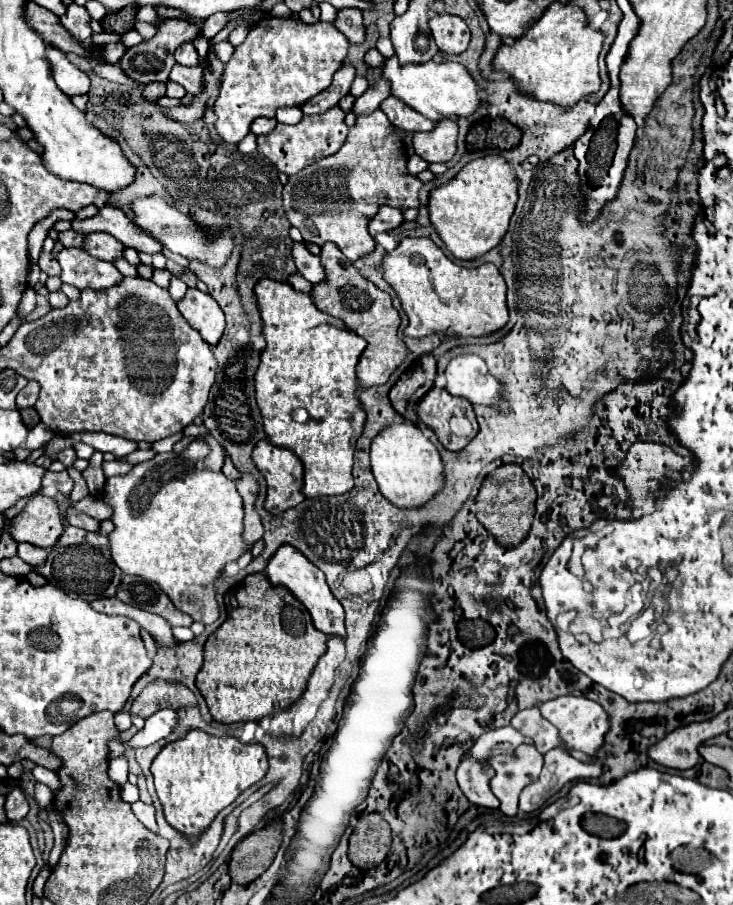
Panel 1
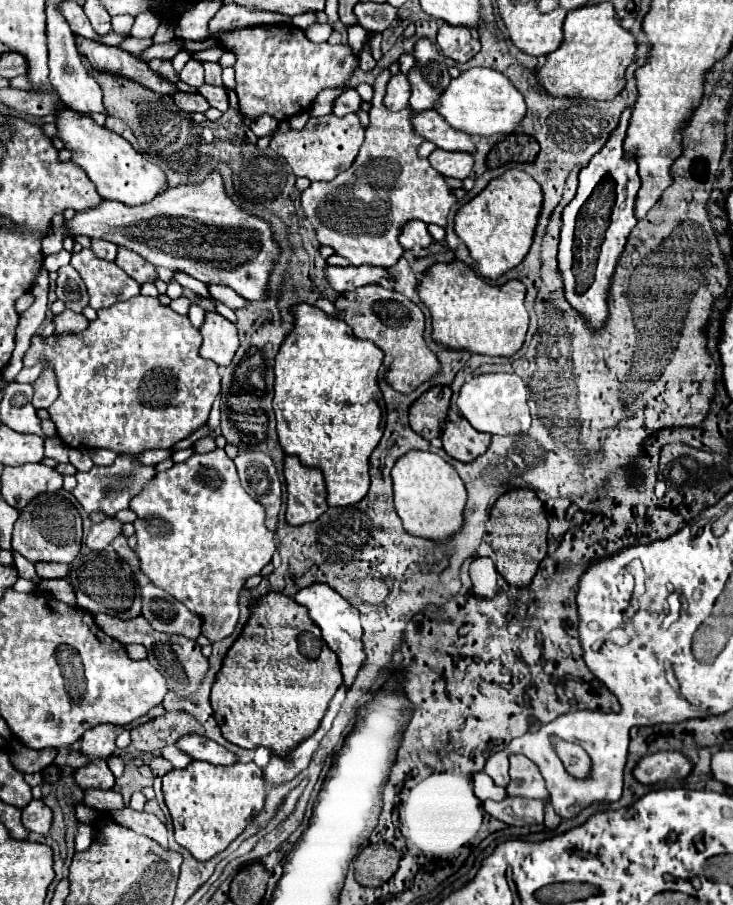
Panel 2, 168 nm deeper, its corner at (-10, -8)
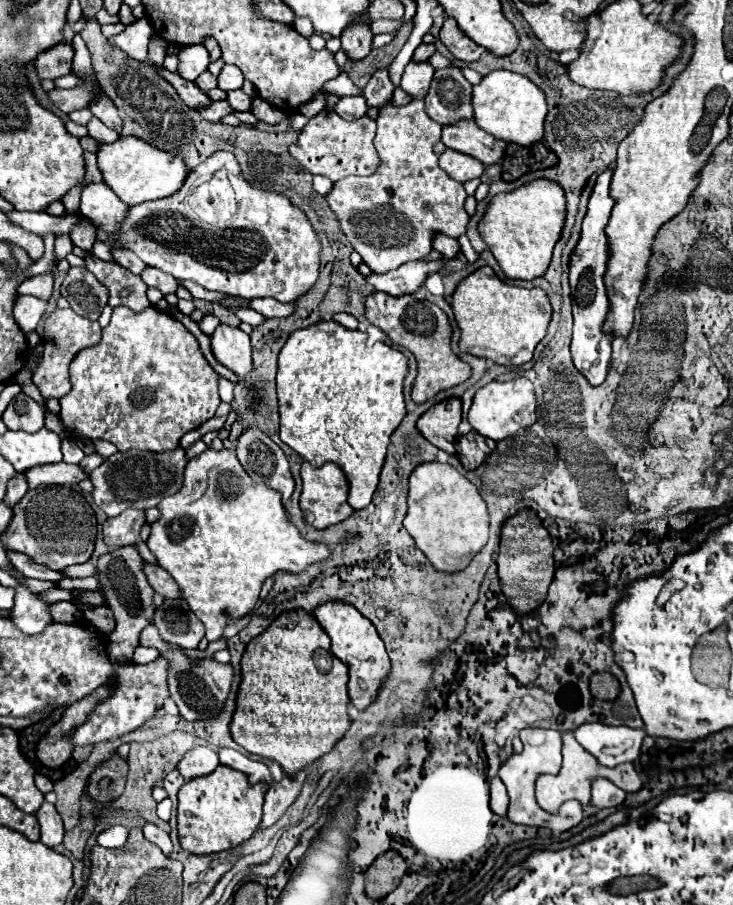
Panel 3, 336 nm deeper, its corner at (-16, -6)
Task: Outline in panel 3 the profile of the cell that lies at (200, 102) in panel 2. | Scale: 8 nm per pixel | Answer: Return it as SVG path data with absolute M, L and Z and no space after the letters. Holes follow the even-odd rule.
M212 101L210 105L204 105L200 109L196 109L206 121L220 121L224 115L232 113L232 109L228 109L226 101Z

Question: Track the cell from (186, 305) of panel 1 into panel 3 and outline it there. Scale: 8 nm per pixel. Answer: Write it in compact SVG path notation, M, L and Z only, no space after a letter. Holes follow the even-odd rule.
M220 323L210 335L210 343L216 361L234 371L236 375L246 375L246 371L252 369L250 337L238 327Z

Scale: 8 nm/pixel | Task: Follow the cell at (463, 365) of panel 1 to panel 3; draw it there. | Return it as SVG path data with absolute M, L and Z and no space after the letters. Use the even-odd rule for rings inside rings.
M516 377L510 379L506 383L502 381L492 381L484 387L480 387L472 399L472 407L468 411L468 423L472 425L472 429L480 435L486 435L494 441L512 437L516 431L530 427L532 423L536 423L538 415L536 415L536 395L534 395L534 387L526 377Z

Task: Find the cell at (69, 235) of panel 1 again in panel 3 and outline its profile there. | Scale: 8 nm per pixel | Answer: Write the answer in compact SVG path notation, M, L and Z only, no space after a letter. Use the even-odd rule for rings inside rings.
M110 249L110 253L112 253L112 257L114 257L114 261L116 261L118 265L130 269L130 271L136 273L136 275L140 275L142 269L146 267L146 265L144 265L132 251L128 251L128 249Z

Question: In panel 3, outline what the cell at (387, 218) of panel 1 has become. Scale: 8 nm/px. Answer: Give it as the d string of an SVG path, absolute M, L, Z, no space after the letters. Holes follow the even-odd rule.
M440 233L434 235L432 245L434 245L434 249L436 249L438 253L442 253L444 257L456 257L456 253L460 251L460 245L458 245L456 239L446 237L446 235L440 235Z

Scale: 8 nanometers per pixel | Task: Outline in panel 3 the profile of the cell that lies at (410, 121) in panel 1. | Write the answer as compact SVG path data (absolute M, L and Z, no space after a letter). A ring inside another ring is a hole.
M462 119L442 127L442 143L454 151L476 157L484 165L492 165L502 159L502 147L494 145L494 137L476 127L472 119Z

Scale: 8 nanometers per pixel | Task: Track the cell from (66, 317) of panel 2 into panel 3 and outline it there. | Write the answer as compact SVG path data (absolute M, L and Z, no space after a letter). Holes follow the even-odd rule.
M54 309L46 323L44 323L44 355L34 371L34 383L40 389L44 399L60 399L70 391L70 377L68 377L68 365L76 351L90 347L100 341L100 325L98 321L90 321L86 317L76 315L72 309Z

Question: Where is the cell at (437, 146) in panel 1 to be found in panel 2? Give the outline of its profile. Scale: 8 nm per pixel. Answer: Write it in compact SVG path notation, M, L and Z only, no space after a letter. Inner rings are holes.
M436 149L428 159L430 159L430 165L440 175L456 177L456 179L466 179L474 165L474 157L470 153L454 153L454 151L442 151L442 149Z

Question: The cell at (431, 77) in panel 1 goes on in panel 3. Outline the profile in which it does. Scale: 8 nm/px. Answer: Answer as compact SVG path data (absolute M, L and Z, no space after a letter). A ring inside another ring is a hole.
M492 71L482 77L478 85L472 85L472 109L474 121L480 129L496 139L518 145L532 145L544 135L544 117L548 113L544 93L524 75L512 71Z

